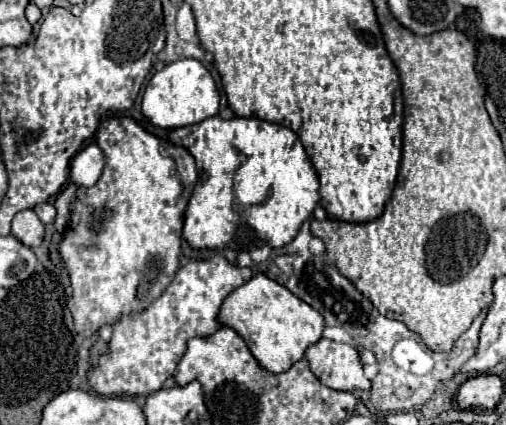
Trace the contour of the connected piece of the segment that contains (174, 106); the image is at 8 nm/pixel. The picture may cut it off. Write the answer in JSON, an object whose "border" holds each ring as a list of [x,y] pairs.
{"border":[[[179,59],[157,71],[143,95],[143,113],[157,127],[177,129],[193,123],[201,123],[219,109],[219,91],[213,75],[197,59]]]}

